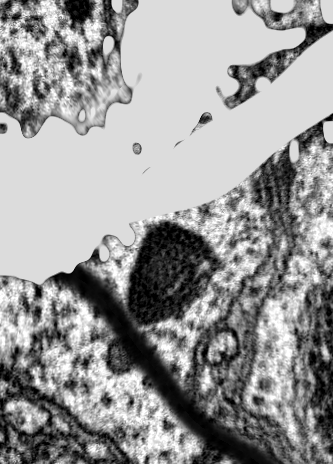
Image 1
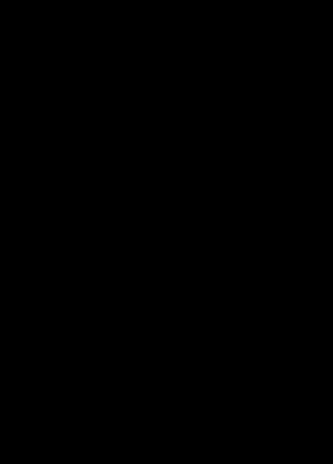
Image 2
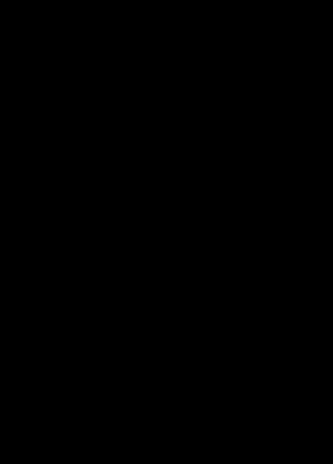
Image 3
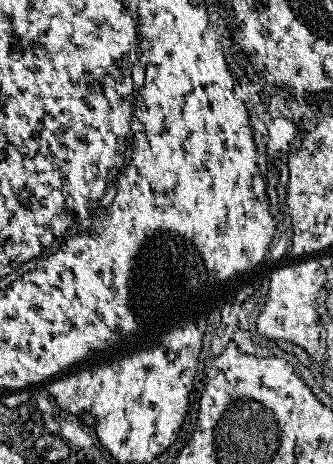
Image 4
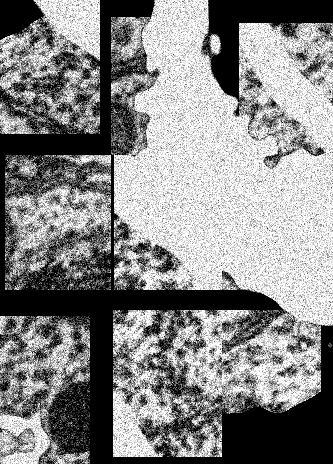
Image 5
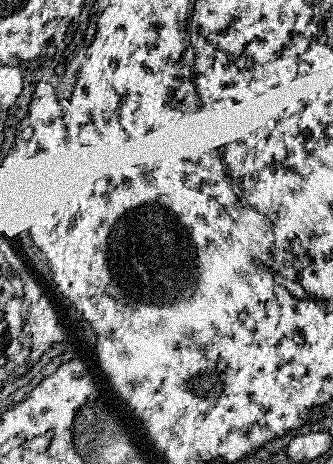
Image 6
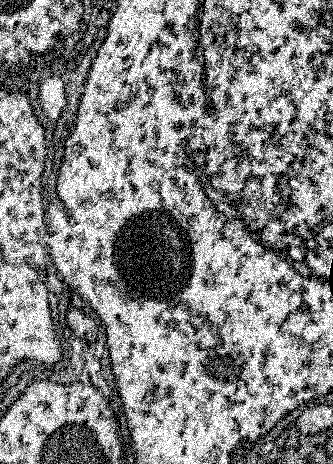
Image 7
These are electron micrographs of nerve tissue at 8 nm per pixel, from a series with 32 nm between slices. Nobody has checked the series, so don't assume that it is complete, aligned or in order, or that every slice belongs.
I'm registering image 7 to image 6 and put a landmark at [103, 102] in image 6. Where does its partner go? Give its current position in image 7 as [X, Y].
[117, 97]

